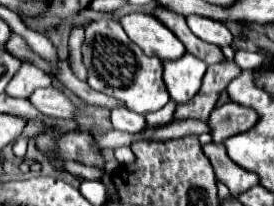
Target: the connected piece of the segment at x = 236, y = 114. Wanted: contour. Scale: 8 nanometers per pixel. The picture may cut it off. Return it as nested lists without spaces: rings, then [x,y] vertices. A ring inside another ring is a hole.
[[[225,103],[213,109],[207,125],[211,127],[213,143],[223,143],[225,139],[251,129],[257,121],[257,113],[253,109],[241,107],[237,103]]]

